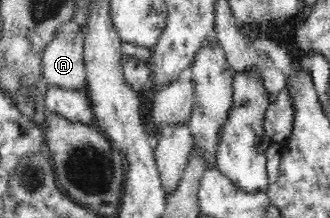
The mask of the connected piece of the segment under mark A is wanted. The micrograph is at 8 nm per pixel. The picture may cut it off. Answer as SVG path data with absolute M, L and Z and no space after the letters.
M73 20L67 21L57 29L56 35L43 49L41 66L43 79L49 87L59 86L66 90L84 89L87 74L84 65L84 33L81 27Z

